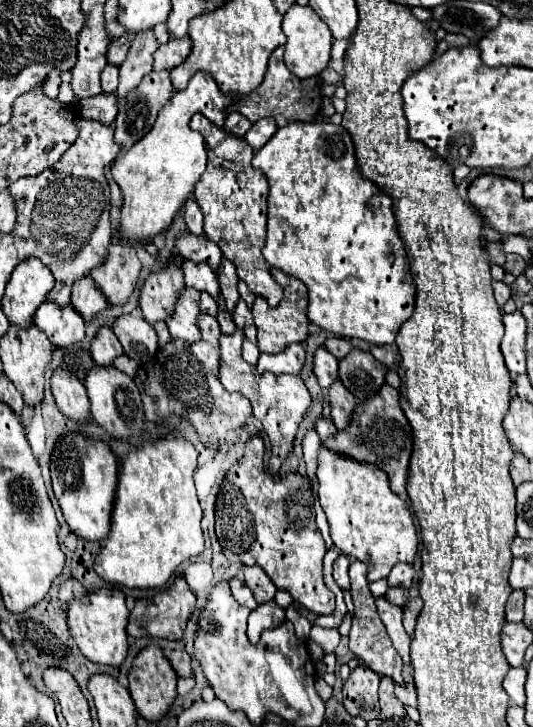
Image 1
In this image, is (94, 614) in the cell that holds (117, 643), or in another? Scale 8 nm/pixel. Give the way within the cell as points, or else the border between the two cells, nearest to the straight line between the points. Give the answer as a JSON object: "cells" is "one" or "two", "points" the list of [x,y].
{"cells":"one","points":[[115,640],[108,627]]}

